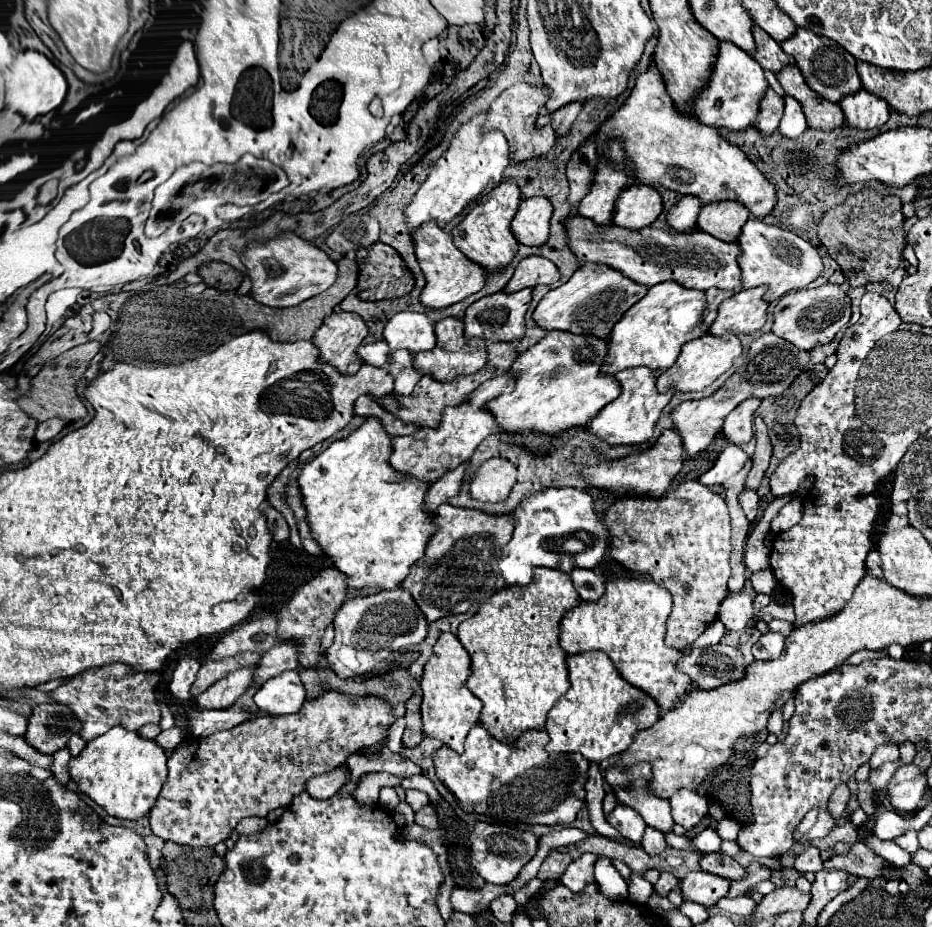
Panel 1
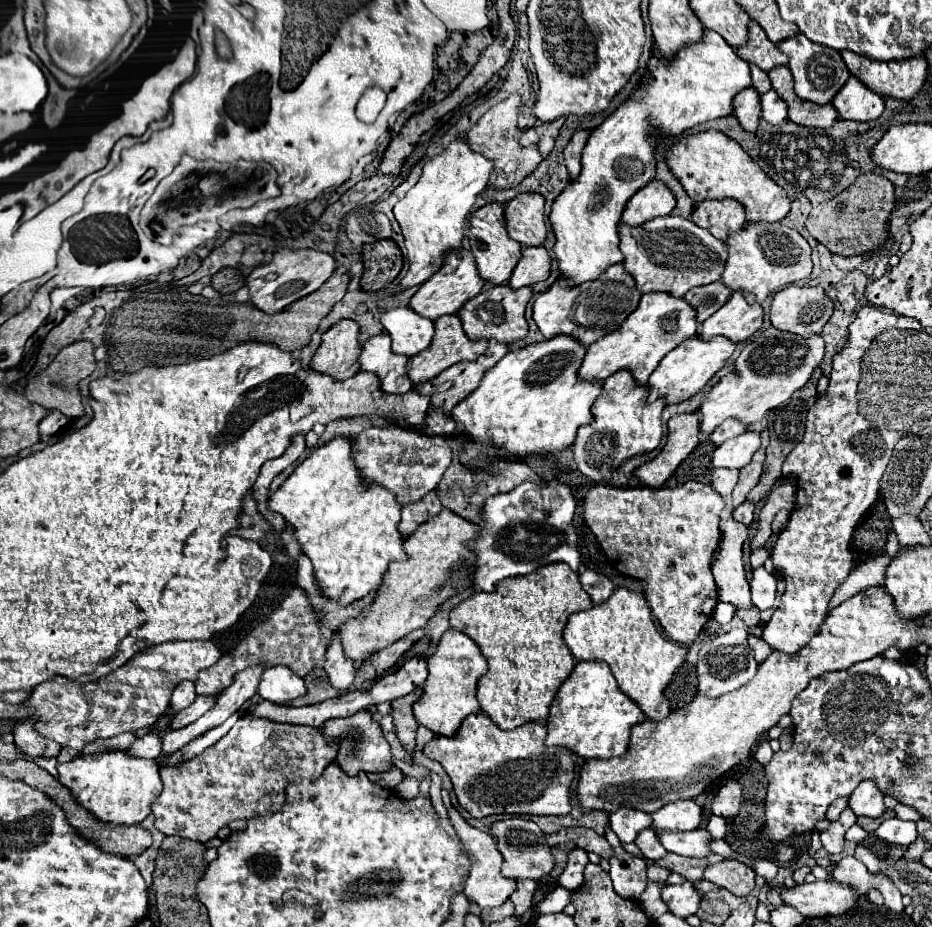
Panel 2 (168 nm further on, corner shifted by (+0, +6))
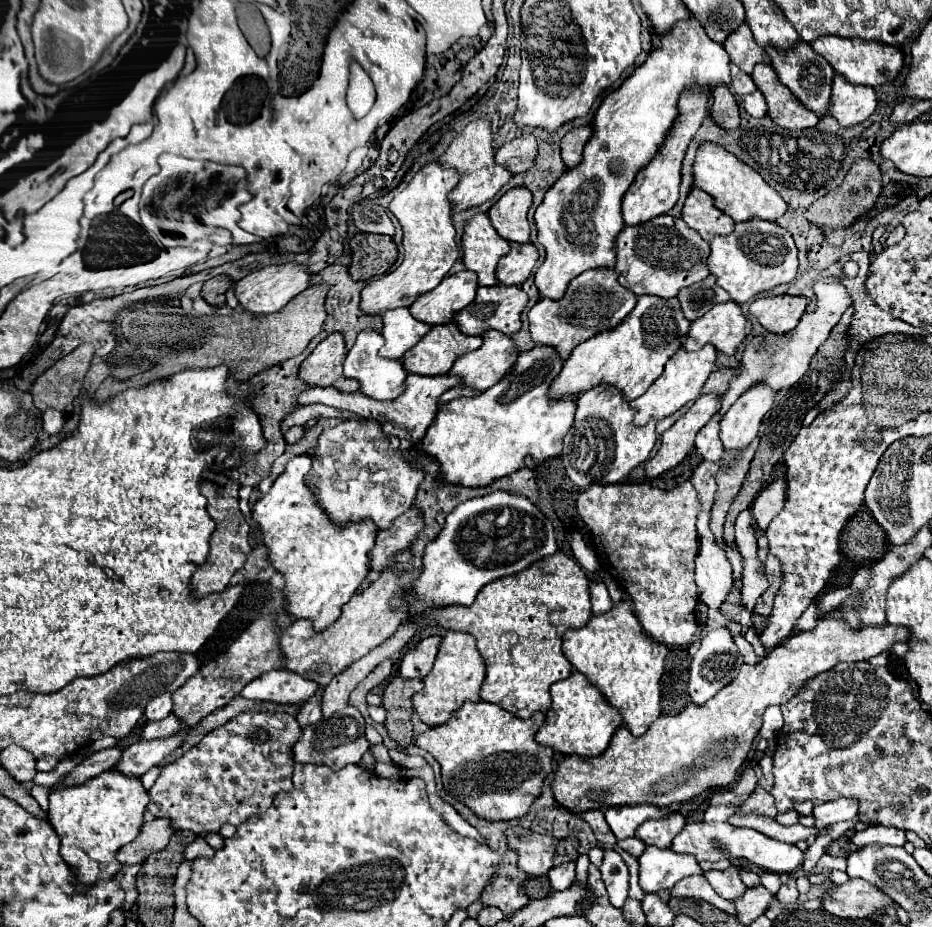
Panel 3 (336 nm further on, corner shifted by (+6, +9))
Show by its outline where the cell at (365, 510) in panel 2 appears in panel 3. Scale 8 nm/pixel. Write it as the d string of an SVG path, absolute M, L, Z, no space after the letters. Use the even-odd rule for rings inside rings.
M301 454L295 456L287 462L287 468L265 496L257 500L253 508L253 520L261 526L263 530L263 540L269 548L269 560L271 564L285 576L285 598L287 598L287 610L295 618L309 618L315 624L315 630L325 630L331 626L339 616L341 608L349 602L349 598L357 592L357 588L363 584L367 574L371 572L369 564L369 552L375 544L377 536L377 526L371 524L371 520L359 520L357 524L333 524L329 520L329 514L317 504L317 496L311 492L309 484L305 484L305 476L309 476L313 464L313 456Z

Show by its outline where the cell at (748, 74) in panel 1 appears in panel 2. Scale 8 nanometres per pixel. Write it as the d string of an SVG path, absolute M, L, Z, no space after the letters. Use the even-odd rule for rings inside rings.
M705 29L701 41L693 45L685 45L677 51L671 59L659 59L657 67L649 71L649 79L641 81L641 85L591 133L585 149L583 149L583 167L577 179L573 179L563 193L555 199L551 207L551 227L555 233L555 245L553 253L559 263L561 279L567 279L569 287L577 287L585 281L597 279L607 267L621 263L623 253L619 251L619 235L617 225L621 221L621 213L625 209L625 203L649 181L655 179L655 149L661 141L681 135L683 131L717 119L727 117L731 113L731 99L735 93L747 89L751 85L751 73L749 63L741 61L737 57L737 51L725 43L725 39Z

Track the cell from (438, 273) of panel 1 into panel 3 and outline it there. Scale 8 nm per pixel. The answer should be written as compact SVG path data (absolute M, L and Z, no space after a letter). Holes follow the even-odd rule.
M461 270L457 274L445 276L445 280L441 280L441 284L433 288L433 292L417 298L413 306L409 306L409 310L413 318L429 326L447 324L453 320L453 314L457 310L473 302L477 286L477 274L471 270Z

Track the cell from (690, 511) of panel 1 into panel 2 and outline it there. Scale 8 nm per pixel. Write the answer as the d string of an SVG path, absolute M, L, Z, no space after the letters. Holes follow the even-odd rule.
M687 481L675 489L595 485L583 501L585 523L595 533L607 559L623 575L647 583L645 597L655 619L659 621L665 635L681 645L691 645L697 639L717 605L717 585L711 575L711 559L715 557L719 545L721 509L723 499L719 499L719 495L715 495L715 491L709 485L703 485L699 481Z

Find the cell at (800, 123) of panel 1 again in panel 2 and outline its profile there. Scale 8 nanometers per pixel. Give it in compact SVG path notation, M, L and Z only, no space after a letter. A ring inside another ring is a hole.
M767 91L761 97L761 117L771 125L779 125L787 121L787 105L773 91Z

